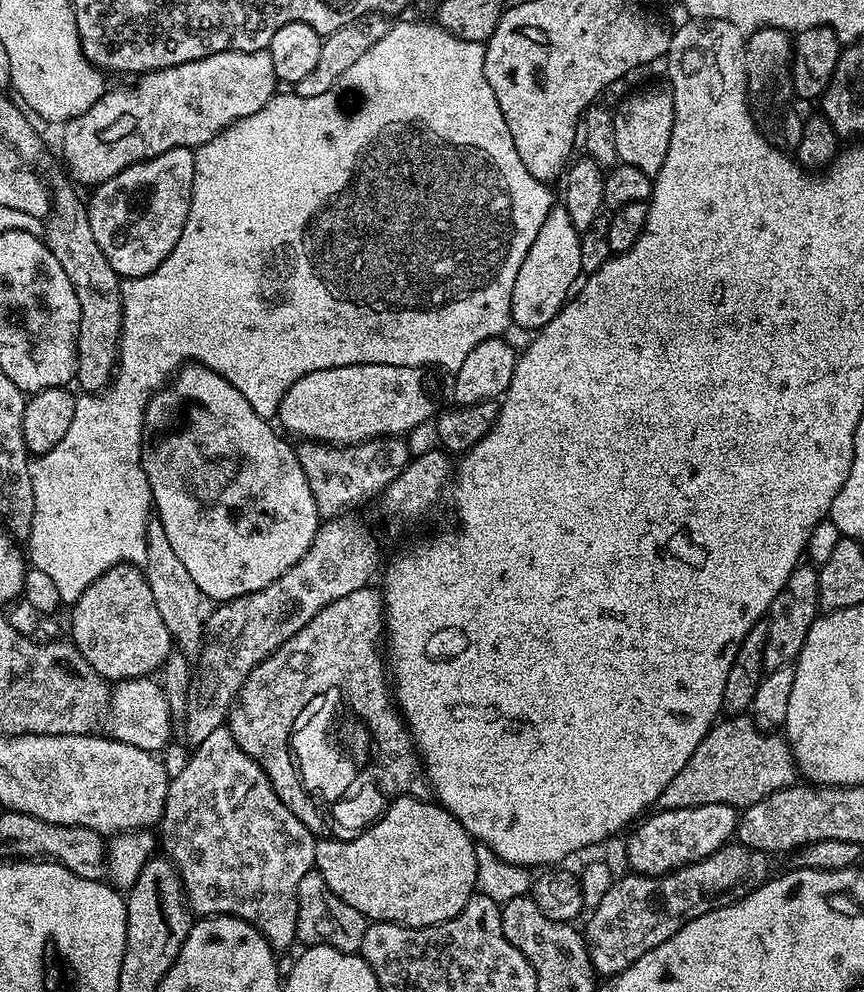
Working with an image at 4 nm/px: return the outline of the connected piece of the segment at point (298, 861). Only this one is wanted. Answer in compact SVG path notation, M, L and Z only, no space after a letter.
M226 726L213 730L207 738L202 738L202 742L195 745L193 752L196 753L185 762L184 769L177 776L173 775L168 781L164 814L158 823L159 843L161 845L164 843L165 850L163 849L163 851L166 853L167 859L171 860L172 865L176 867L176 872L179 874L181 882L184 883L184 894L189 909L200 918L236 916L239 920L254 925L267 938L268 945L274 950L288 948L291 944L295 945L297 943L298 882L302 882L302 878L307 872L313 871L316 863L317 837L310 830L306 830L306 826L302 826L302 822L298 822L298 818L294 818L294 814L290 814L290 810L286 810L286 806L282 806L278 794L274 794L274 786L270 782L270 778L262 770L262 766L254 758L250 758L250 754L246 754L242 750L242 746L238 746L238 742L234 742L232 731Z

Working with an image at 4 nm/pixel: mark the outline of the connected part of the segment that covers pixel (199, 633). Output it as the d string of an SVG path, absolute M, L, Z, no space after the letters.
M158 518L149 519L147 526L146 562L142 571L147 578L147 585L157 603L158 612L170 630L175 645L189 659L199 657L204 646L204 626L206 623L204 613L200 608L204 598L199 586L194 582L187 569L184 567L164 532L163 524Z

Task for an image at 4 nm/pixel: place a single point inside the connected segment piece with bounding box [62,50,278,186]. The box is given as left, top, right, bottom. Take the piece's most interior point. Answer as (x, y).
(186, 106)

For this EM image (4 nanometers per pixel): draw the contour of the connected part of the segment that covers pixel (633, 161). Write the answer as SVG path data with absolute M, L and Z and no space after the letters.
M650 88L624 99L613 113L614 140L619 161L638 167L644 173L654 176L665 161L673 130L673 96L667 88Z

